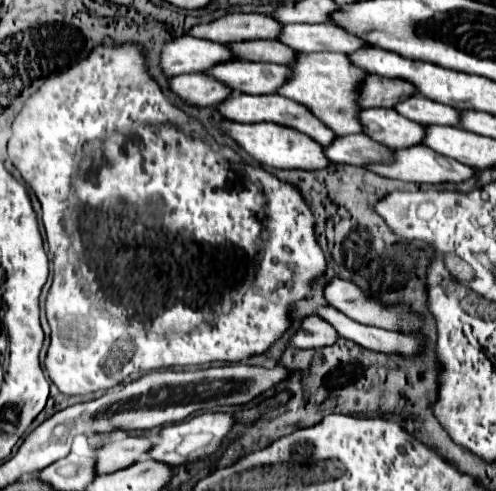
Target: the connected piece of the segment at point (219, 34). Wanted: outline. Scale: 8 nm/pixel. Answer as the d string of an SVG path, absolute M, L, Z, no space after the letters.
M226 13L210 23L194 25L186 31L186 35L230 43L230 41L248 41L248 39L274 39L274 31L282 27L278 21L270 17L262 17L258 13Z

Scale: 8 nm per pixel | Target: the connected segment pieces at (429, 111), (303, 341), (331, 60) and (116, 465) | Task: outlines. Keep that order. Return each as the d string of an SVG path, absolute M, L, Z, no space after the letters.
M412 95L412 97L396 103L394 109L402 117L406 117L410 121L416 121L420 125L426 125L426 123L454 125L454 119L458 117L458 115L454 115L454 111L456 111L454 107L430 101L430 99L422 97L422 95Z
M310 315L300 321L300 329L286 341L286 345L298 349L318 349L332 345L336 339L338 333L334 331L334 327L330 327L330 323Z
M294 53L292 63L288 65L290 75L278 87L278 95L288 97L312 111L326 127L330 127L336 135L360 133L358 127L358 111L360 107L354 103L354 83L362 79L362 71L354 71L350 63L346 63L346 55L342 53Z
M124 437L118 441L108 441L96 449L94 455L94 471L98 475L118 471L134 463L140 455L150 449L150 441L146 437Z

